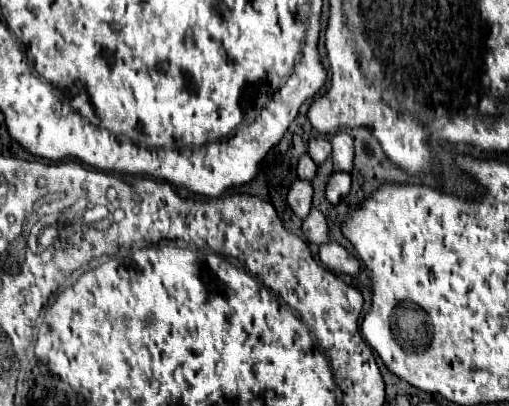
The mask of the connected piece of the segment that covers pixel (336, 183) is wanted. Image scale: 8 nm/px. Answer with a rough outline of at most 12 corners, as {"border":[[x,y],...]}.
{"border":[[335,172],[325,196],[339,204],[351,190],[351,176]]}

